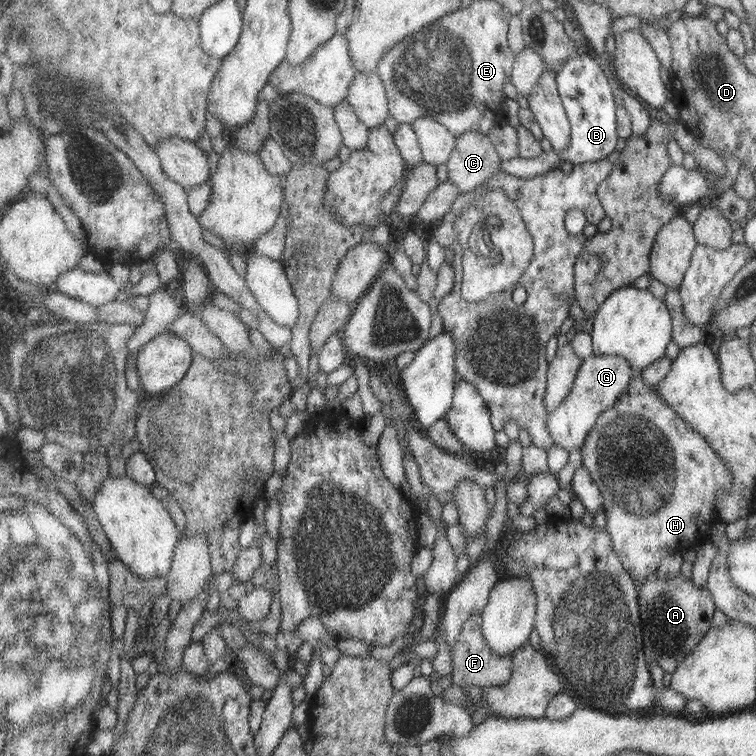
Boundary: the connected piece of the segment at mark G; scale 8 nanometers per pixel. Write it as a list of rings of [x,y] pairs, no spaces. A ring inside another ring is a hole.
[[[589,355],[583,364],[570,396],[557,408],[548,421],[548,429],[554,437],[554,444],[567,452],[582,449],[589,434],[595,429],[601,414],[616,406],[631,386],[638,372],[623,357]]]

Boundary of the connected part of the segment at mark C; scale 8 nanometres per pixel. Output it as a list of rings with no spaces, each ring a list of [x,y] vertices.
[[[471,131],[457,137],[455,150],[446,162],[448,179],[462,193],[471,192],[501,172],[503,161],[489,135]]]

